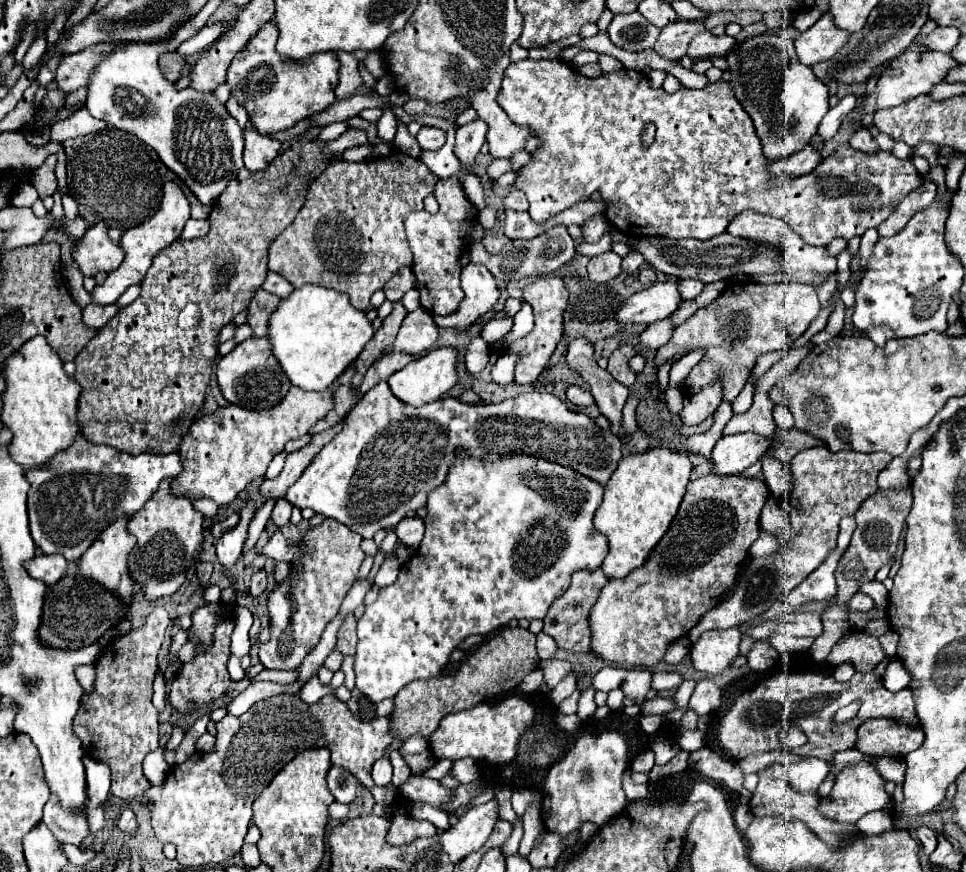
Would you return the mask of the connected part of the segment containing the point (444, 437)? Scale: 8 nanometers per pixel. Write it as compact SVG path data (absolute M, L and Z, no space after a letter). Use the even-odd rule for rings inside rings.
M378 382L370 392L366 392L360 402L346 416L344 428L334 436L330 444L326 444L312 464L302 472L298 482L288 488L286 500L298 508L310 508L316 514L326 518L334 518L340 524L346 524L362 538L372 538L378 530L396 526L406 514L416 512L426 504L426 496L438 484L446 480L448 466L452 464L454 450L464 446L470 456L480 460L496 460L508 452L522 452L542 456L550 462L558 462L562 466L580 472L586 478L596 480L598 484L606 484L614 474L618 462L624 456L622 442L610 430L600 430L592 418L582 412L572 412L558 396L548 392L528 392L516 398L504 400L500 404L478 404L470 406L456 398L436 400L432 404L414 408L400 402L388 388L386 382Z

